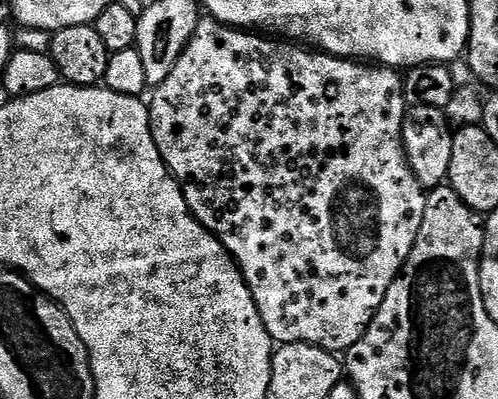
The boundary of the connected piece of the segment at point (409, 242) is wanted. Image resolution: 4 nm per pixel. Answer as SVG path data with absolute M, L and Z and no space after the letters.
M199 19L194 36L176 66L172 66L172 74L157 84L154 97L149 97L150 129L156 150L160 150L168 170L181 186L192 214L234 257L275 345L311 344L326 352L344 354L360 342L380 302L384 302L384 294L388 294L392 282L402 273L408 254L412 254L416 234L420 234L420 222L424 222L427 189L412 174L402 148L402 123L408 111L406 95L402 93L403 77L385 66L328 56L321 50L309 51L250 30L230 28L218 20Z

